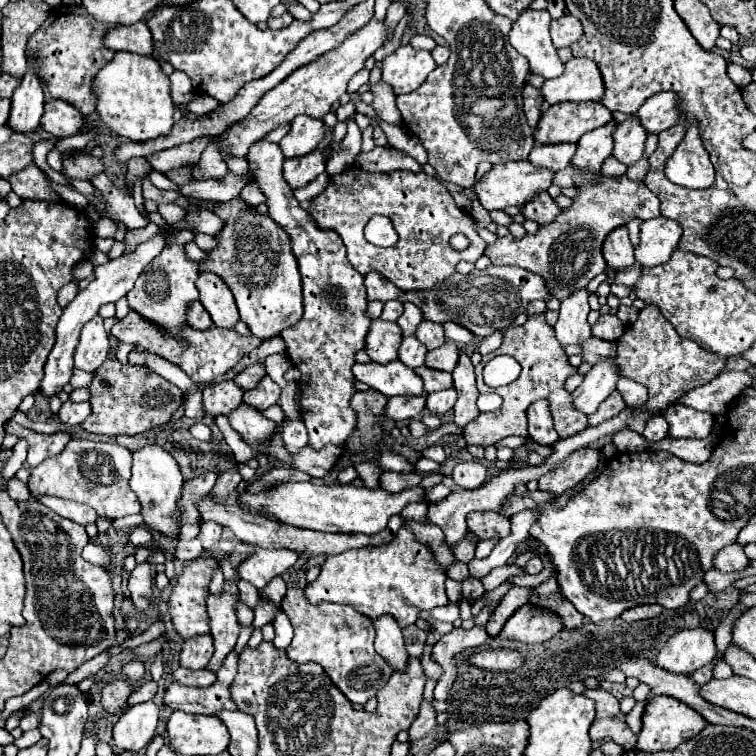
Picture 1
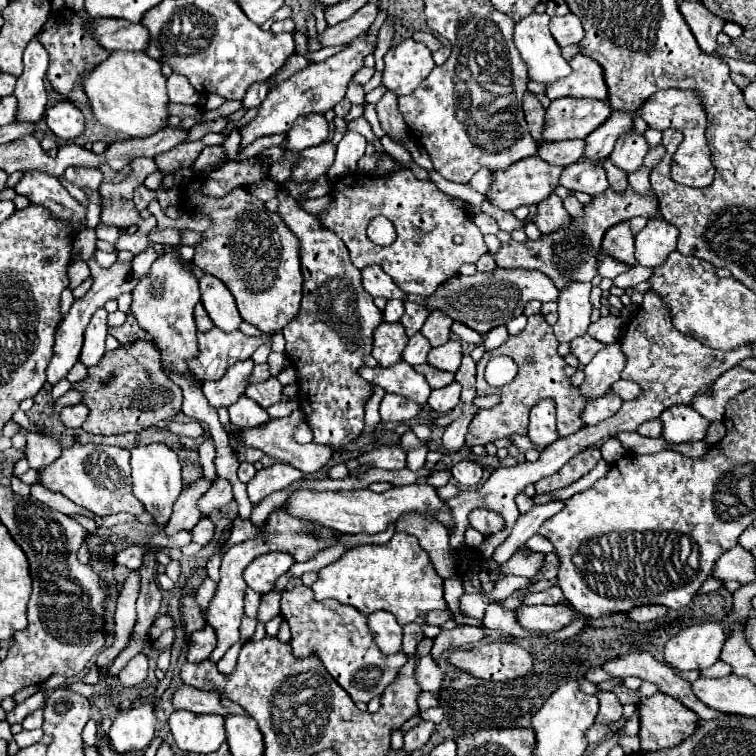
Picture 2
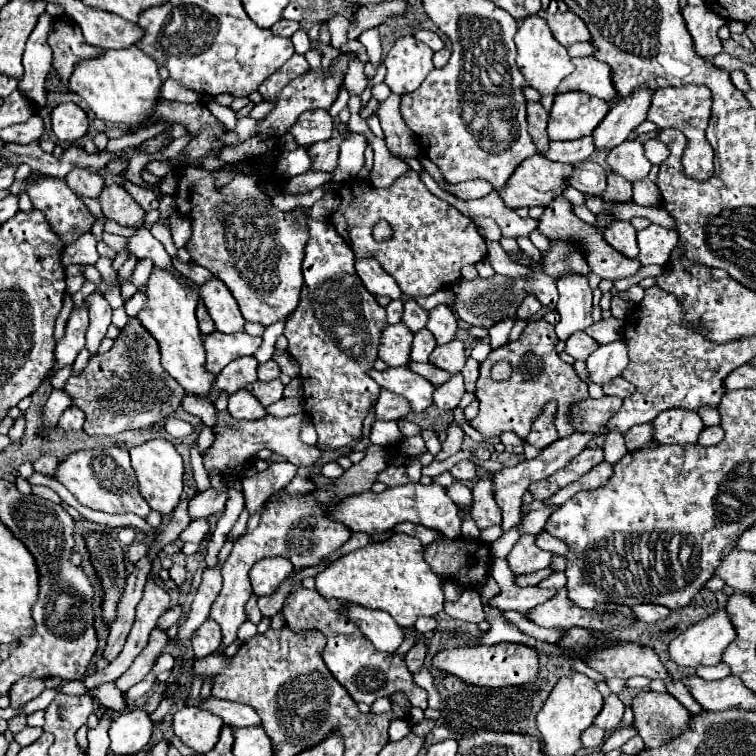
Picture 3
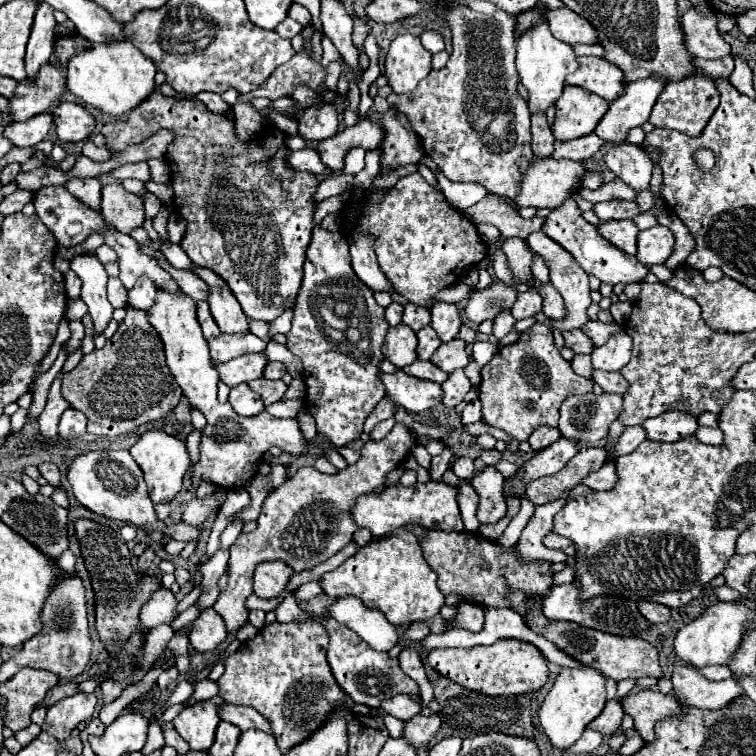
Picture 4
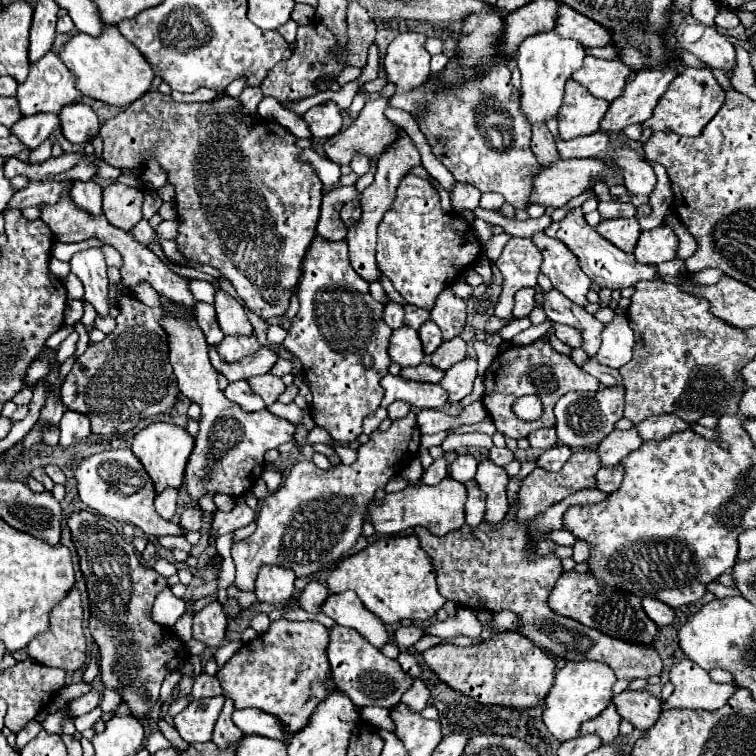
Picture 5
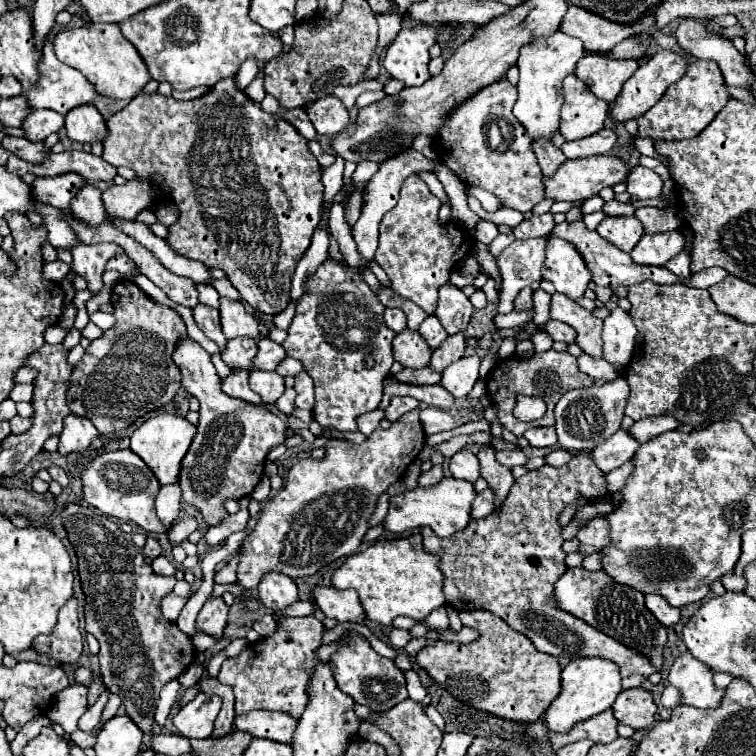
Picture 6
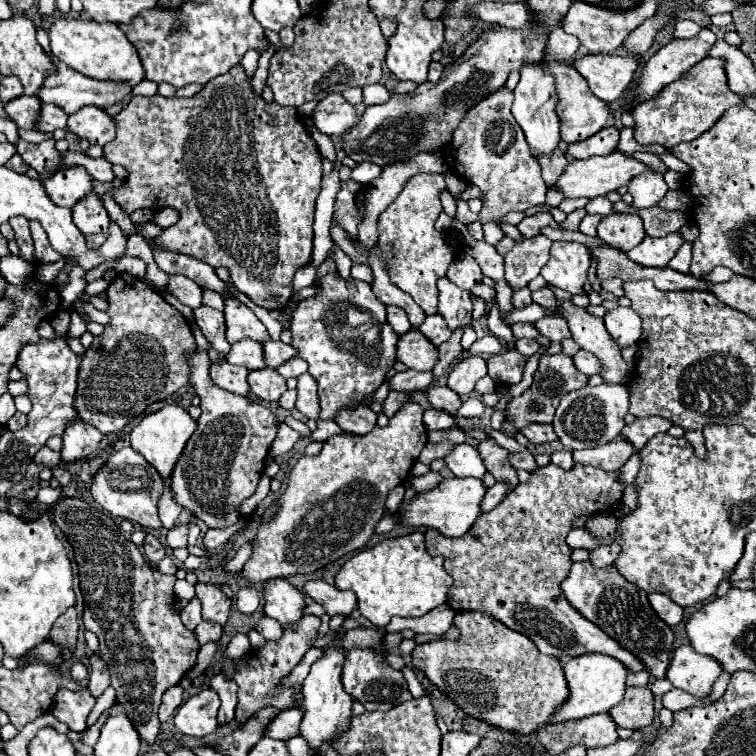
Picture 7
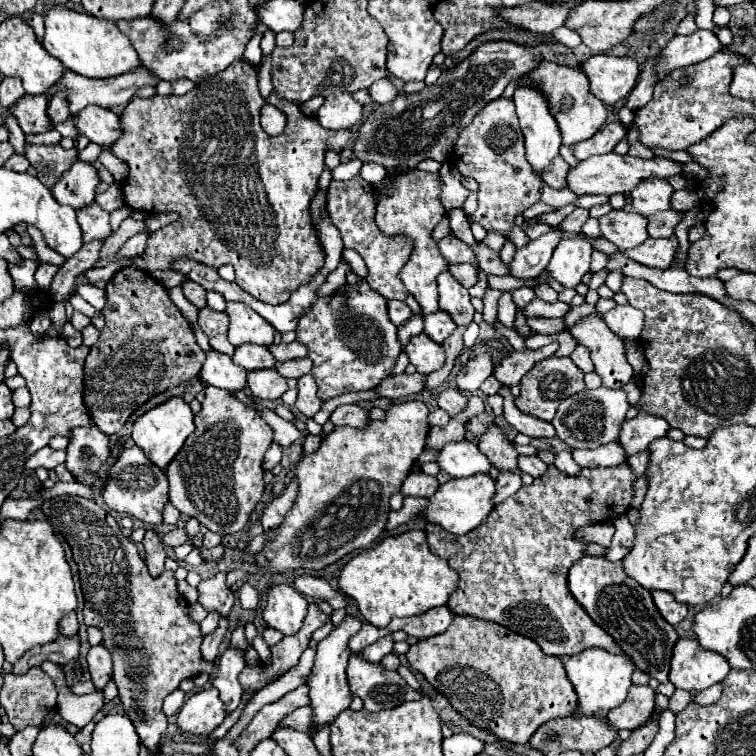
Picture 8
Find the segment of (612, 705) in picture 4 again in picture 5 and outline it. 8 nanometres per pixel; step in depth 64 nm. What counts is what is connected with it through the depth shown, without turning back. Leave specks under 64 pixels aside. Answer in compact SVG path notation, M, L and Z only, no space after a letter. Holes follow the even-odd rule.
M608 706L608 710L604 710L604 714L598 714L596 718L584 722L580 726L580 736L586 736L586 734L596 734L602 738L604 744L608 742L614 742L618 738L618 726L620 726L620 716L616 712L616 706Z

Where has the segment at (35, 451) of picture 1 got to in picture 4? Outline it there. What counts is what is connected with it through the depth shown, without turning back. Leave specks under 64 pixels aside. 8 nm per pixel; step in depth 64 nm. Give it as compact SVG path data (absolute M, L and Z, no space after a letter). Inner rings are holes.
M40 464L38 470L40 470L40 474L42 474L52 486L60 486L60 484L62 484L62 474L60 474L60 470L58 470L56 464Z

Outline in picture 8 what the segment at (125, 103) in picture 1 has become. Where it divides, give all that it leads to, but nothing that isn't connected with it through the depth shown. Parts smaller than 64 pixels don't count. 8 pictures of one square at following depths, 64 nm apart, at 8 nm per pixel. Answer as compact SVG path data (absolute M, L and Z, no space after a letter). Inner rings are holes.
M50 4L44 6L44 40L42 46L48 54L58 58L68 70L82 74L86 78L112 78L120 76L140 64L136 50L132 48L128 36L124 36L118 26L104 18L94 18L92 14L78 12L70 6Z

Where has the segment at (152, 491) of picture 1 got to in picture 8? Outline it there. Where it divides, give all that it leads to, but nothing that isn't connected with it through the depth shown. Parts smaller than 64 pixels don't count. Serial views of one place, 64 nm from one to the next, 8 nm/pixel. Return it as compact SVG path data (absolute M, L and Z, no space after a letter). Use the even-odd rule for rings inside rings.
M172 396L166 402L162 402L160 406L152 408L150 412L142 414L136 418L134 428L132 428L132 440L146 452L146 456L160 466L162 470L168 466L168 462L176 456L176 452L180 450L180 446L184 444L184 440L194 432L194 414L190 410L190 406L184 402L182 396Z

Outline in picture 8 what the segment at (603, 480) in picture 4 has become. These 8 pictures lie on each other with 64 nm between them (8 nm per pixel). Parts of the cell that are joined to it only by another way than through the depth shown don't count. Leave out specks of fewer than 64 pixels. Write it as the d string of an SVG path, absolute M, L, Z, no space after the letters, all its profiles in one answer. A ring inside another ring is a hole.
M644 450L644 452L636 454L636 456L630 456L626 462L632 466L632 470L634 470L634 474L636 474L636 476L642 476L642 474L646 472L646 468L648 468L650 452L648 452L648 450Z

